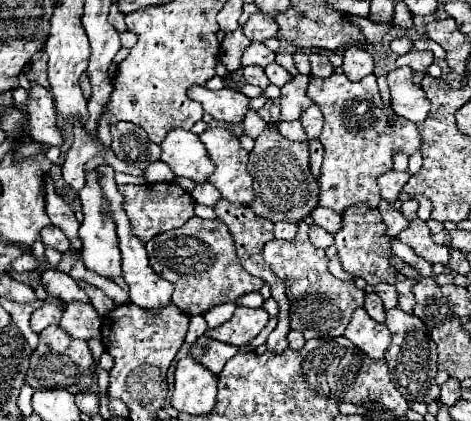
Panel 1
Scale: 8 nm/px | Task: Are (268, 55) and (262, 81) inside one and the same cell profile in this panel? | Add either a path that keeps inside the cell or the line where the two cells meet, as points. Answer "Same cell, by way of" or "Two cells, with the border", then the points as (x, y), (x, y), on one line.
Two cells, with the border (242, 68), (253, 65), (258, 65), (262, 66), (262, 68), (265, 68)

